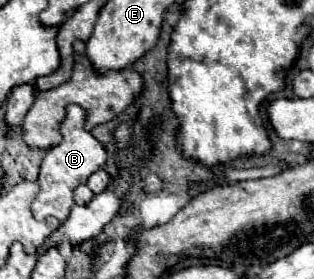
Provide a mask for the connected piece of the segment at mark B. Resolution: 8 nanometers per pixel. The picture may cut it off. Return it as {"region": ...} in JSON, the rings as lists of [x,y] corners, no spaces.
{"region":[[[68,105],[64,121],[60,121],[62,141],[58,145],[50,147],[42,159],[40,175],[38,175],[40,191],[32,203],[32,213],[38,221],[44,221],[46,217],[56,217],[56,219],[64,221],[70,215],[70,209],[74,205],[72,191],[78,185],[86,183],[86,179],[106,163],[104,147],[84,129],[84,117],[86,117],[86,113],[82,107]]]}

